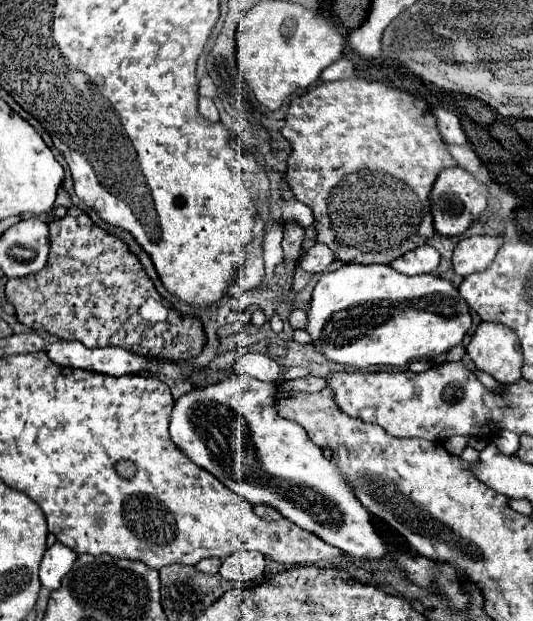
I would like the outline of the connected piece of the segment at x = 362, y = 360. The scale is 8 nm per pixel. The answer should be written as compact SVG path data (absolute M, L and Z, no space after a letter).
M347 263L337 271L323 273L317 281L307 311L305 331L311 335L311 345L317 353L333 363L355 369L369 369L375 365L407 367L413 361L429 361L435 355L459 345L471 327L467 303L459 297L451 281L433 275L401 275L389 265L359 265Z

